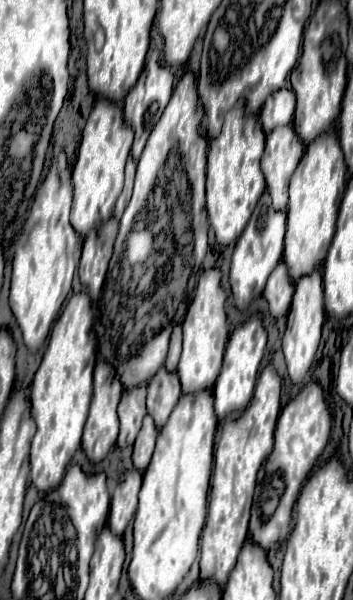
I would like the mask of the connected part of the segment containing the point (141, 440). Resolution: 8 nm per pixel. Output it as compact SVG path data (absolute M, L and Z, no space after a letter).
M150 415L144 417L142 421L142 429L134 441L134 467L138 471L144 471L150 463L150 457L152 457L152 451L154 451L154 445L156 445L156 437L158 437L158 427L156 423L152 421Z

